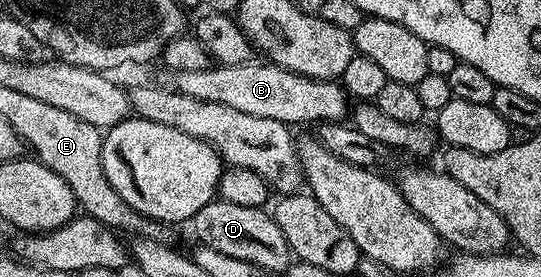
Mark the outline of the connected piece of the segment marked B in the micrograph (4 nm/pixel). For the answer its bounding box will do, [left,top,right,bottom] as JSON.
[173,60,348,127]

